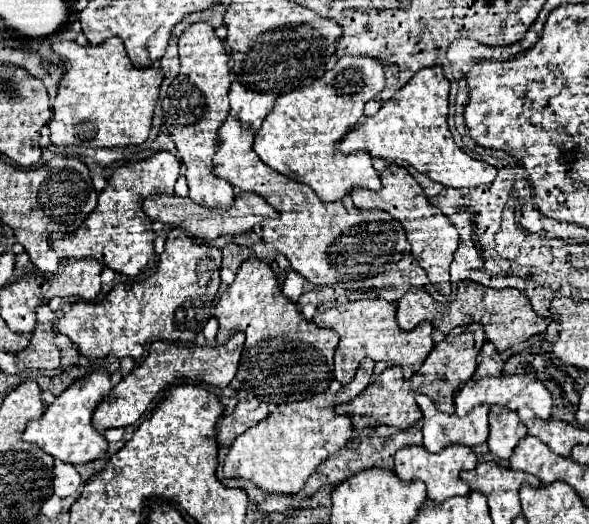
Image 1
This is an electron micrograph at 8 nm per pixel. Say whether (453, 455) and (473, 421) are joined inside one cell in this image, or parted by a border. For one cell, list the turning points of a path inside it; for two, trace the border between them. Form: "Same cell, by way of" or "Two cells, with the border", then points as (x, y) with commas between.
Two cells, with the border (423, 445), (428, 452), (434, 454), (437, 454), (438, 452), (445, 450), (448, 446), (451, 445), (462, 445), (473, 449)

